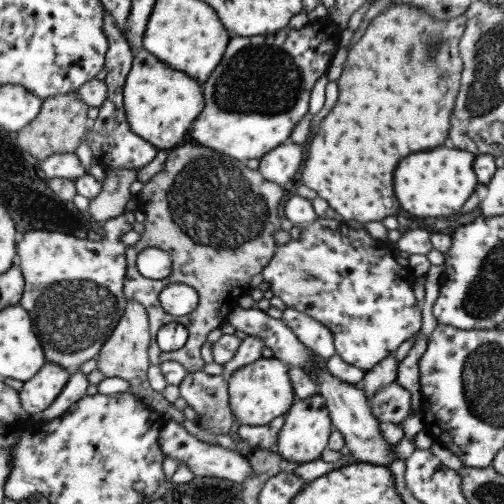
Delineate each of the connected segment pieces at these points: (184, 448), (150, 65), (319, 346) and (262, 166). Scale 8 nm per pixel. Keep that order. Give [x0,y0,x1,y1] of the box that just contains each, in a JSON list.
[[157,420,254,484],[122,49,203,150],[280,307,335,360],[258,139,303,185]]

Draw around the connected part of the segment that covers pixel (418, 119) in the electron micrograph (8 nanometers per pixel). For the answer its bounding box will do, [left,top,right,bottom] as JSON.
[300,3,464,227]

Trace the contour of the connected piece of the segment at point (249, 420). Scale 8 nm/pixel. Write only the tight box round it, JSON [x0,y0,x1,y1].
[226,356,295,426]

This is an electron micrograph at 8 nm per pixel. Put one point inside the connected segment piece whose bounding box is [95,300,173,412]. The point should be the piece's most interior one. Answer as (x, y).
(124, 355)

